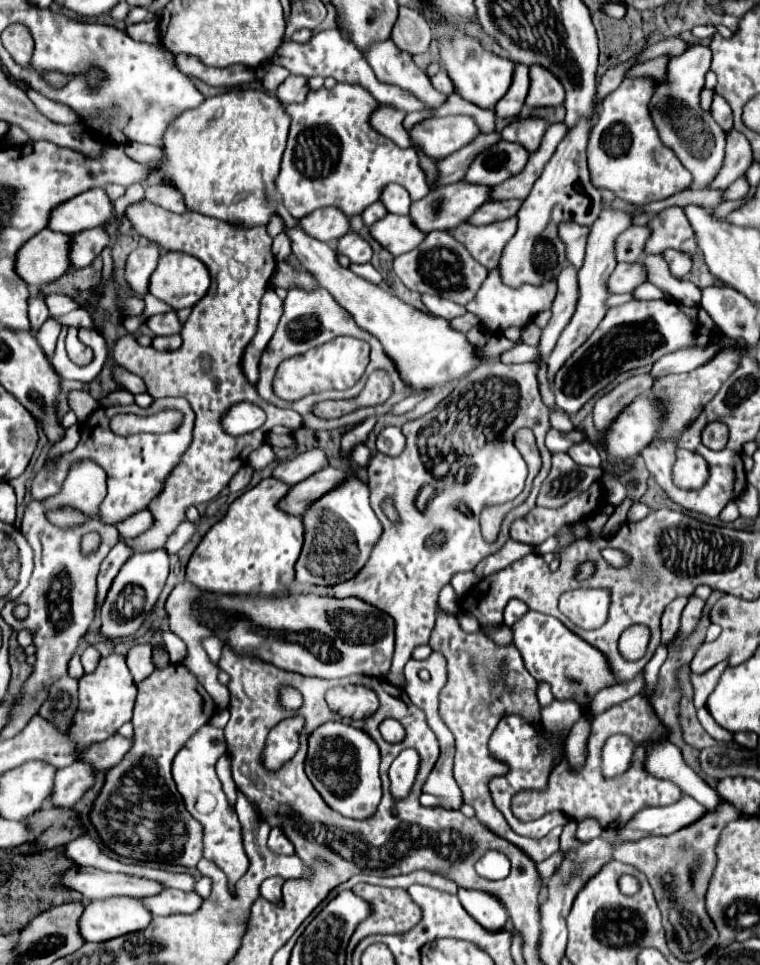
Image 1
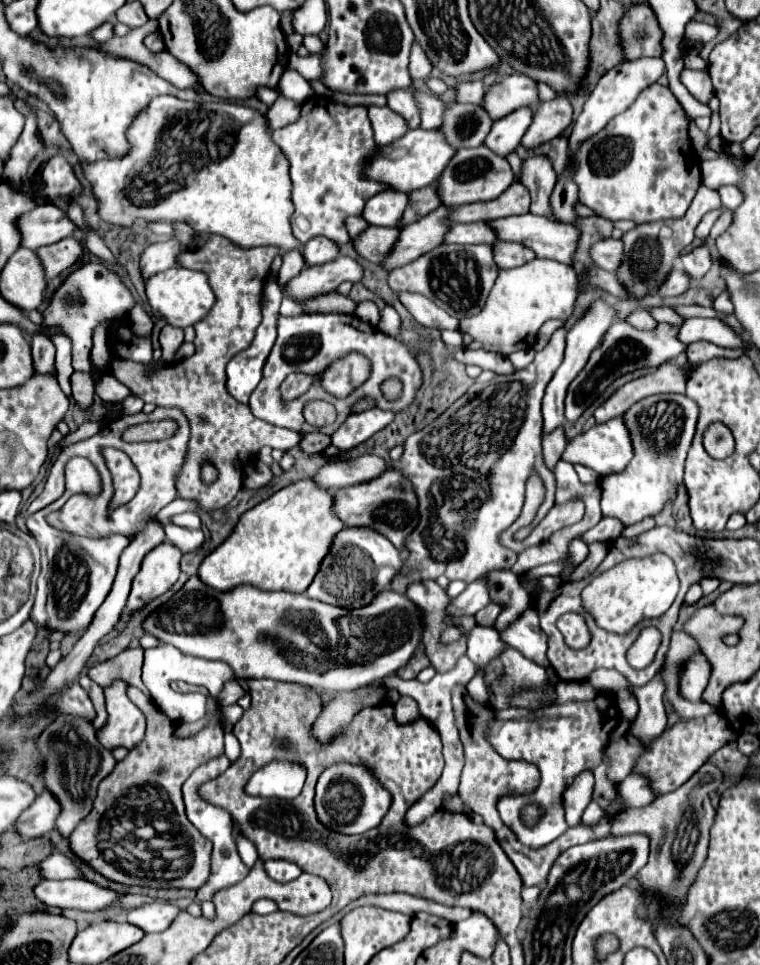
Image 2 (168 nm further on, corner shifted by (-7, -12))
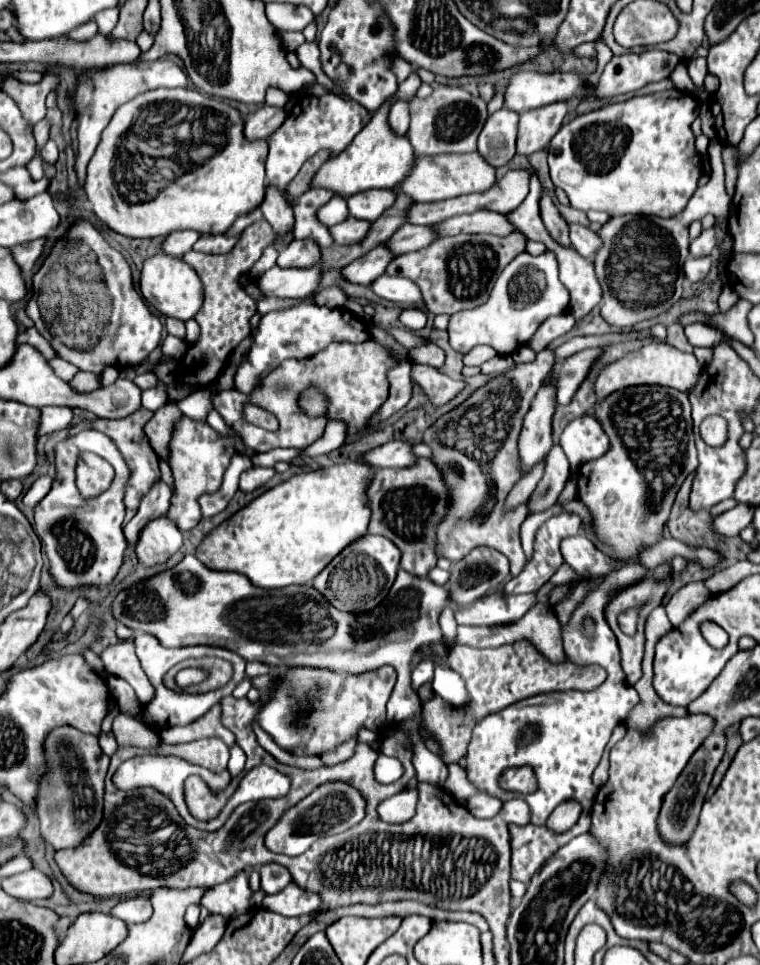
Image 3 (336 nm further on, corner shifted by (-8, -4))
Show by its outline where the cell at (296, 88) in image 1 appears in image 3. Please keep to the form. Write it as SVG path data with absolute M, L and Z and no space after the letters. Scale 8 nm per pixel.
M264 104L262 108L258 108L256 112L252 112L246 118L244 134L246 134L248 140L268 138L282 124L282 120L286 120L286 116L288 116L286 108L278 108L278 106Z

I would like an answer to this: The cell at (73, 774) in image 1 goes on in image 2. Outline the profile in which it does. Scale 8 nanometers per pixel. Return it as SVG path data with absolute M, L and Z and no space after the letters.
M43 792L41 796L35 798L35 802L25 812L21 812L13 830L23 840L45 836L53 830L57 812L61 812L61 808L57 808L57 802L53 800L53 796L49 796L49 792Z

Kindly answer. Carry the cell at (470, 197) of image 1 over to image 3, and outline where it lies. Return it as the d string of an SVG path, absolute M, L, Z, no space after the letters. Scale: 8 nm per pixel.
M378 246L378 248L372 248L366 256L350 262L342 274L350 280L350 282L356 282L356 284L370 284L370 280L382 276L386 270L386 266L394 260L396 256L390 254L390 248L384 248L384 246Z

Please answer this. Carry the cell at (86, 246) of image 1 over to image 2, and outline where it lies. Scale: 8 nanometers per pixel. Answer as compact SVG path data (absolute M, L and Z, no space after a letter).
M69 236L65 240L59 240L51 246L37 250L37 256L45 270L45 276L55 278L61 272L69 270L81 258L81 252L83 252L81 242L77 242L73 236Z

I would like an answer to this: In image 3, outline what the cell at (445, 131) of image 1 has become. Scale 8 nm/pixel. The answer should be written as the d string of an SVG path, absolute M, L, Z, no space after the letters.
M412 72L398 86L396 96L392 100L386 100L386 104L372 116L372 120L356 134L350 148L346 148L344 154L330 158L322 164L322 168L316 172L316 176L312 180L312 186L338 192L344 198L370 190L370 188L390 188L390 190L398 188L402 184L402 180L406 180L406 176L410 176L410 168L414 168L416 156L414 156L414 148L410 148L410 140L406 140L406 136L394 136L394 132L390 132L390 124L386 124L386 116L394 102L412 98L416 94L420 82L422 82L420 76L414 76L414 72Z

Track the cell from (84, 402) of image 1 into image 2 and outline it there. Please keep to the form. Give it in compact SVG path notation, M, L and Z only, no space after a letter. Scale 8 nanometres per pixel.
M73 372L71 374L71 390L73 390L73 400L81 408L91 406L93 396L95 396L95 380L93 380L91 372Z

